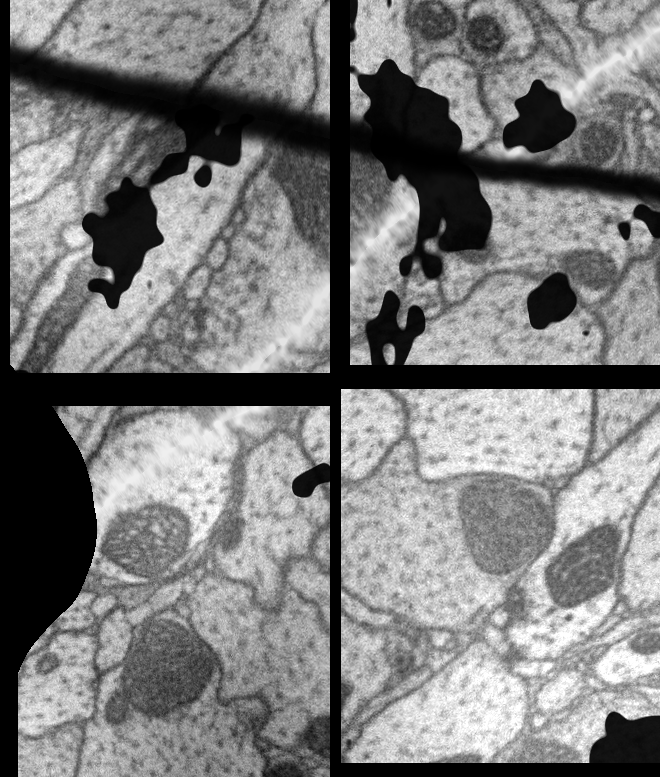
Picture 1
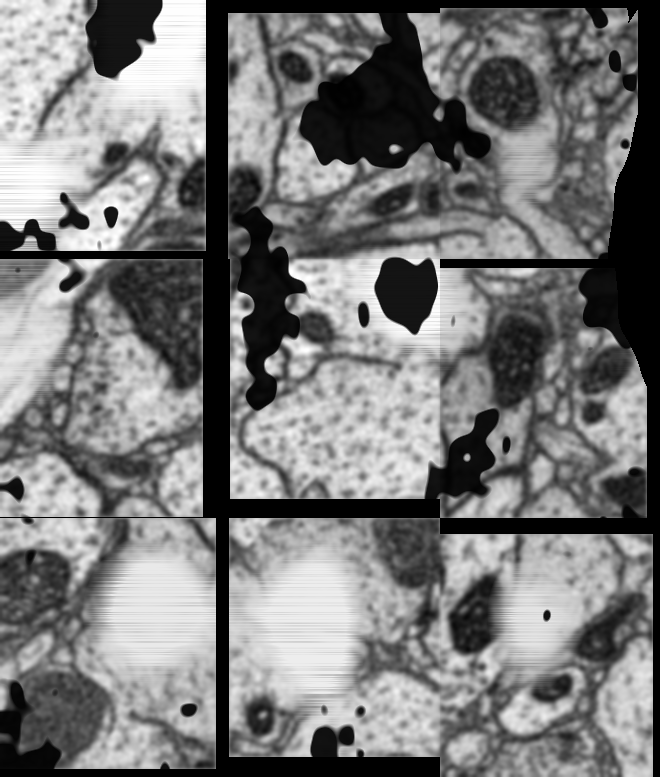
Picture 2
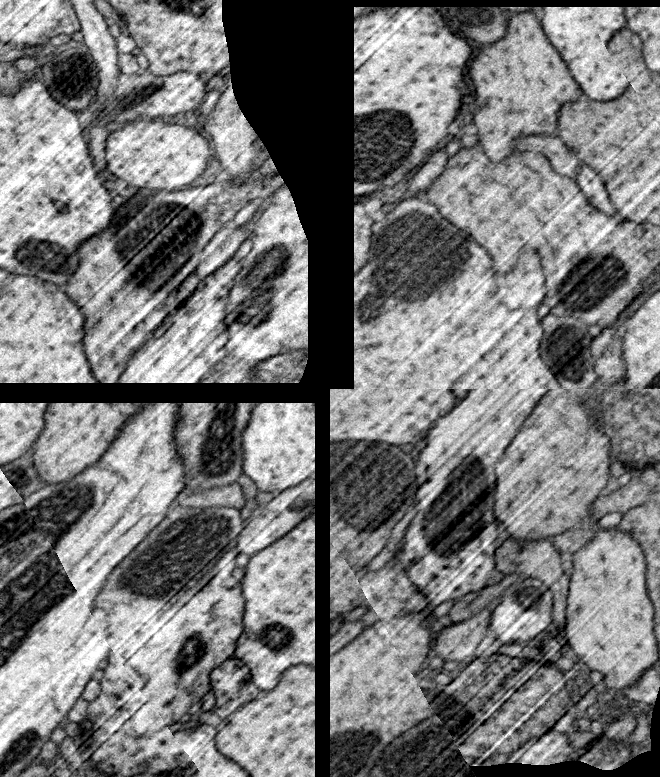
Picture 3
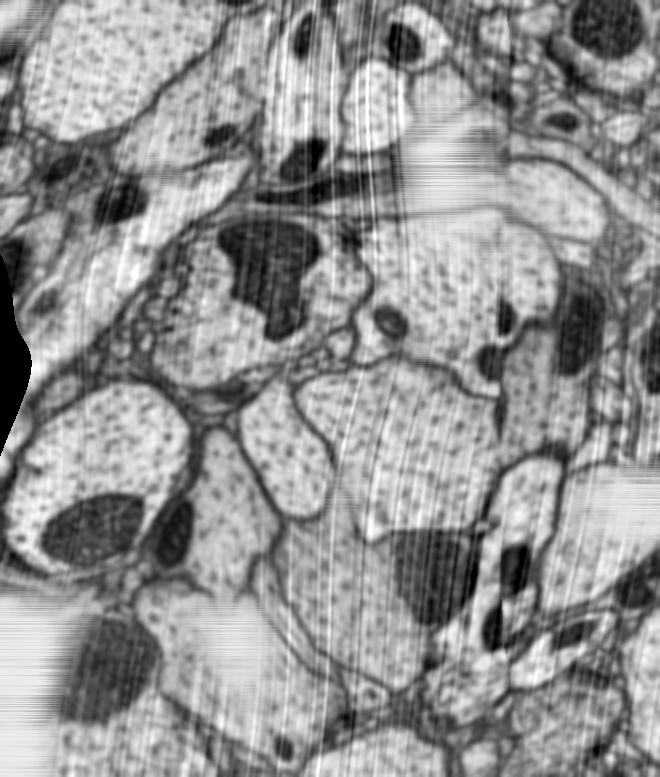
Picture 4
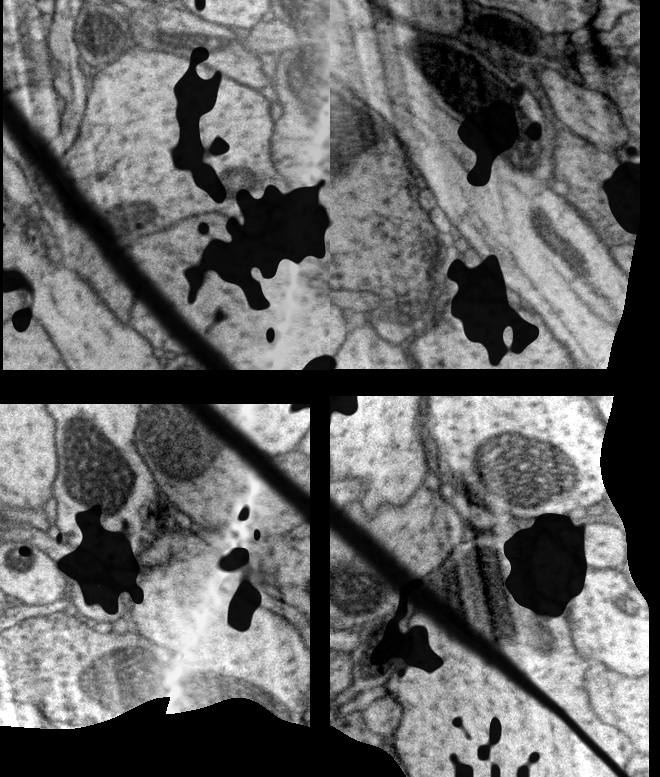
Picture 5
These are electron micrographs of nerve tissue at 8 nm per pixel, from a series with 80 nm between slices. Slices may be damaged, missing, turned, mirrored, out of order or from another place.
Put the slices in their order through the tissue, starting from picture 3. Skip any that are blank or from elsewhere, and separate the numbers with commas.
3, 5, 1, 2, 4

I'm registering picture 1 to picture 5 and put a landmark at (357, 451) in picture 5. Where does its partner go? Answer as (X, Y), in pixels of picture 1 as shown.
(281, 521)

